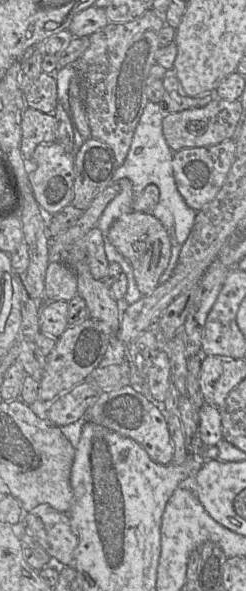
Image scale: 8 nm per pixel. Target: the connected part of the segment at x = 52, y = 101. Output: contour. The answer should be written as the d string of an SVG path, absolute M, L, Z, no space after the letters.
M44 71L25 92L27 107L43 113L54 113L58 105L57 82L54 74Z

